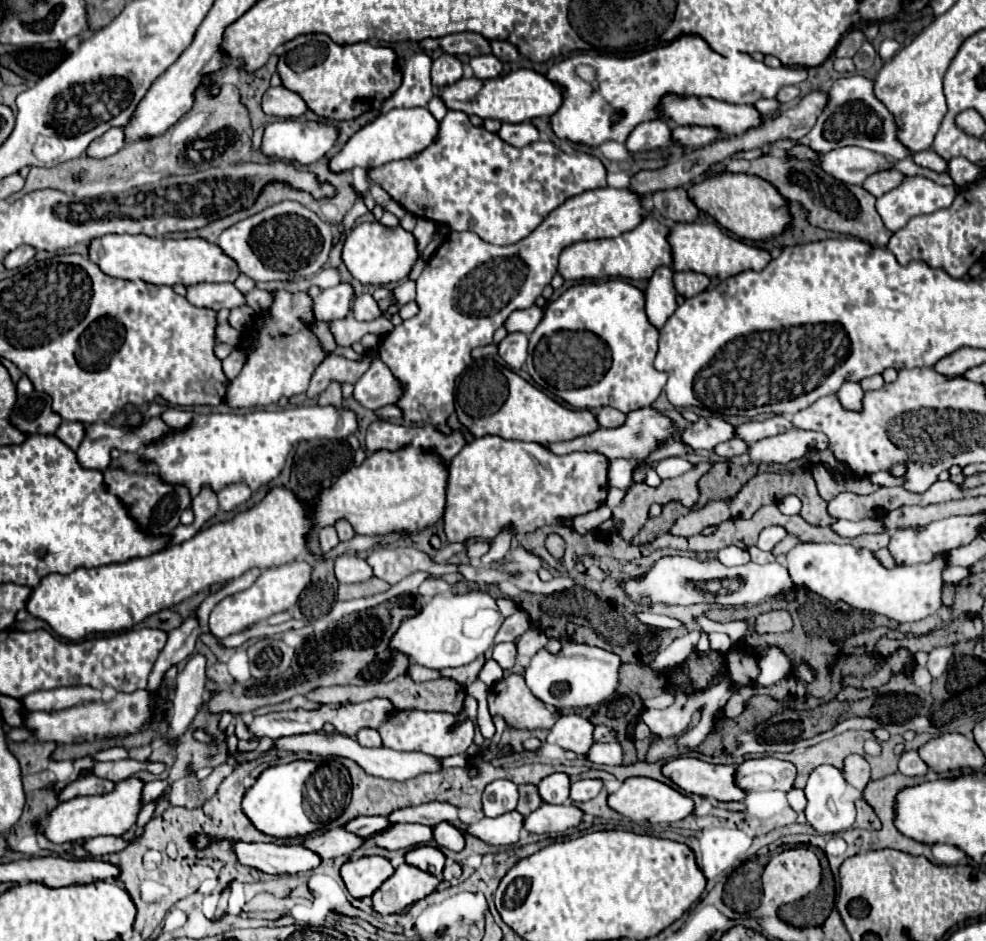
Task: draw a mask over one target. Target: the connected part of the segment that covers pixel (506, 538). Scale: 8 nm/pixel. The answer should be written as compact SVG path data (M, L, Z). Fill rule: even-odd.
M501 533L501 537L497 537L491 545L491 549L481 557L483 563L495 563L507 557L509 553L509 541L511 541L511 533Z

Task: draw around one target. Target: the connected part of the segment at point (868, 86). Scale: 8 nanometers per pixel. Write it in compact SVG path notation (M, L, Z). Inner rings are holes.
M863 75L839 77L837 81L833 81L833 85L829 89L829 95L827 95L829 97L827 105L821 111L813 129L797 141L779 139L779 141L767 145L767 149L787 153L797 145L803 145L803 147L809 147L817 153L829 153L829 151L839 149L839 147L855 145L855 147L863 147L863 149L869 149L869 151L875 151L875 153L889 155L897 161L901 161L905 157L913 157L915 153L907 145L903 145L901 139L897 137L899 135L899 125L897 125L895 117L889 113L889 109L885 107L885 103L875 97L873 85L875 85L873 79L867 79Z

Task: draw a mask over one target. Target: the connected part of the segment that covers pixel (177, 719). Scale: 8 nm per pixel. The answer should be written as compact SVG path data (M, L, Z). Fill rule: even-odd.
M195 655L189 659L185 669L179 671L177 675L177 685L173 693L173 713L169 717L169 727L171 727L171 739L175 735L183 735L193 717L197 715L201 703L203 703L203 693L205 693L205 657Z

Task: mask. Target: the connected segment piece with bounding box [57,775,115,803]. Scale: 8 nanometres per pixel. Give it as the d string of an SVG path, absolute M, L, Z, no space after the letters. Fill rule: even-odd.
M95 775L79 777L61 789L57 793L57 799L63 803L63 801L71 801L79 795L103 795L103 793L109 793L113 787L115 787L115 783L111 783L107 779L99 779Z

